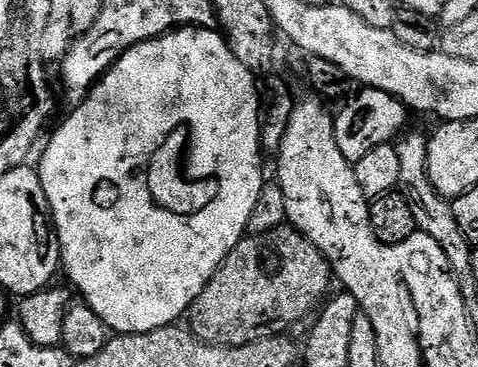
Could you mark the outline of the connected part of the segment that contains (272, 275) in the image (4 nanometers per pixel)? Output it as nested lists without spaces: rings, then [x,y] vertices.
[[[291,225],[270,229],[270,233],[248,235],[228,254],[220,270],[214,273],[214,277],[206,285],[206,289],[202,289],[202,293],[192,302],[190,330],[203,343],[219,347],[246,345],[250,341],[262,341],[266,337],[283,335],[292,329],[288,327],[302,322],[304,318],[307,320],[325,302],[329,294],[328,286],[333,286],[333,283],[334,276],[326,257]]]

